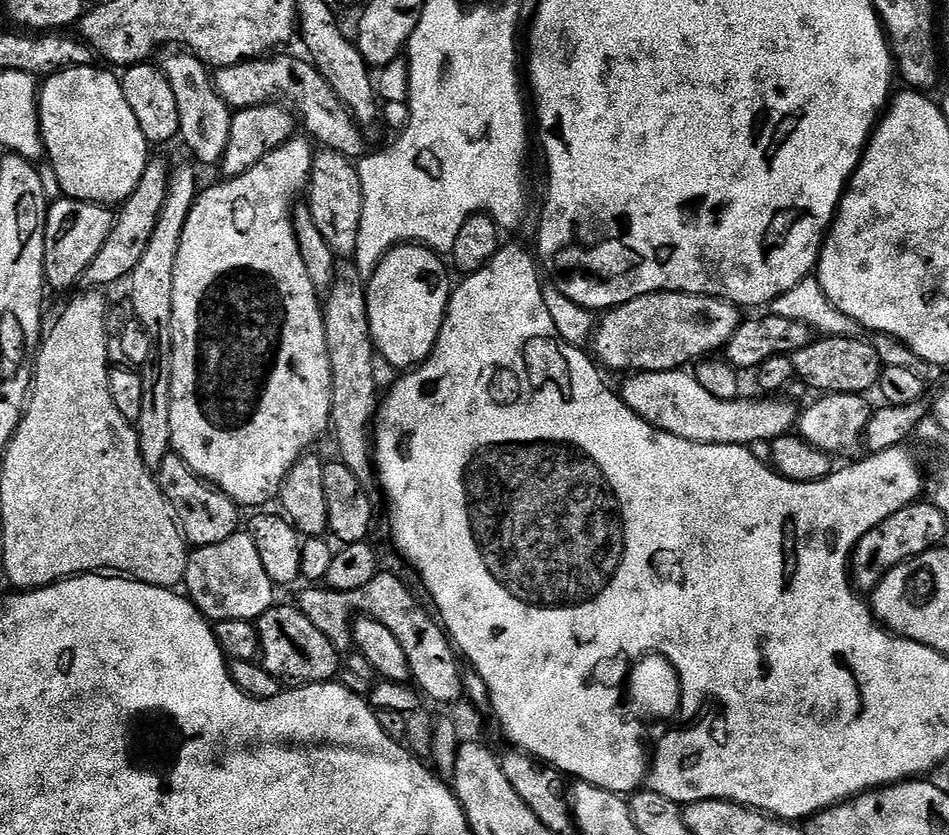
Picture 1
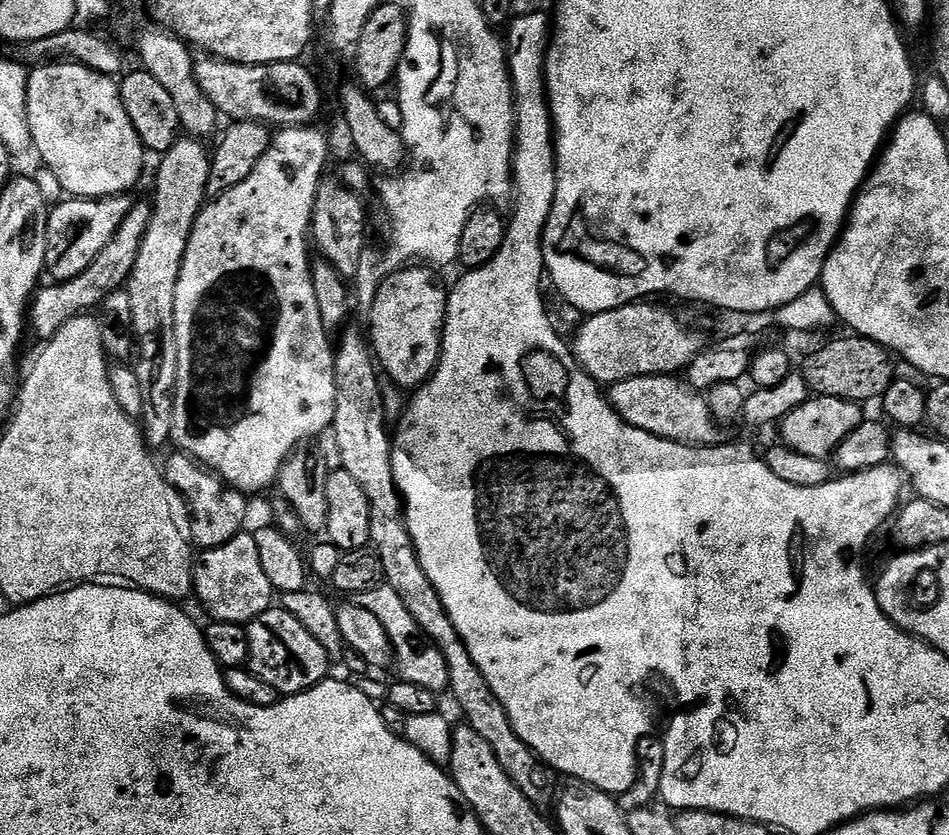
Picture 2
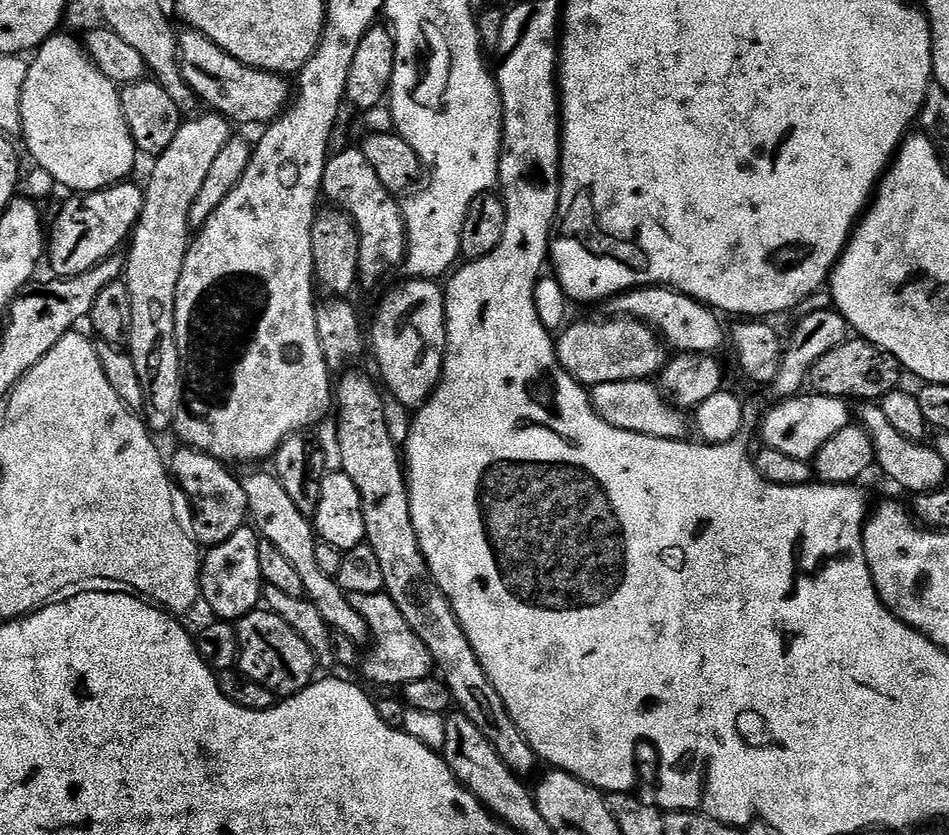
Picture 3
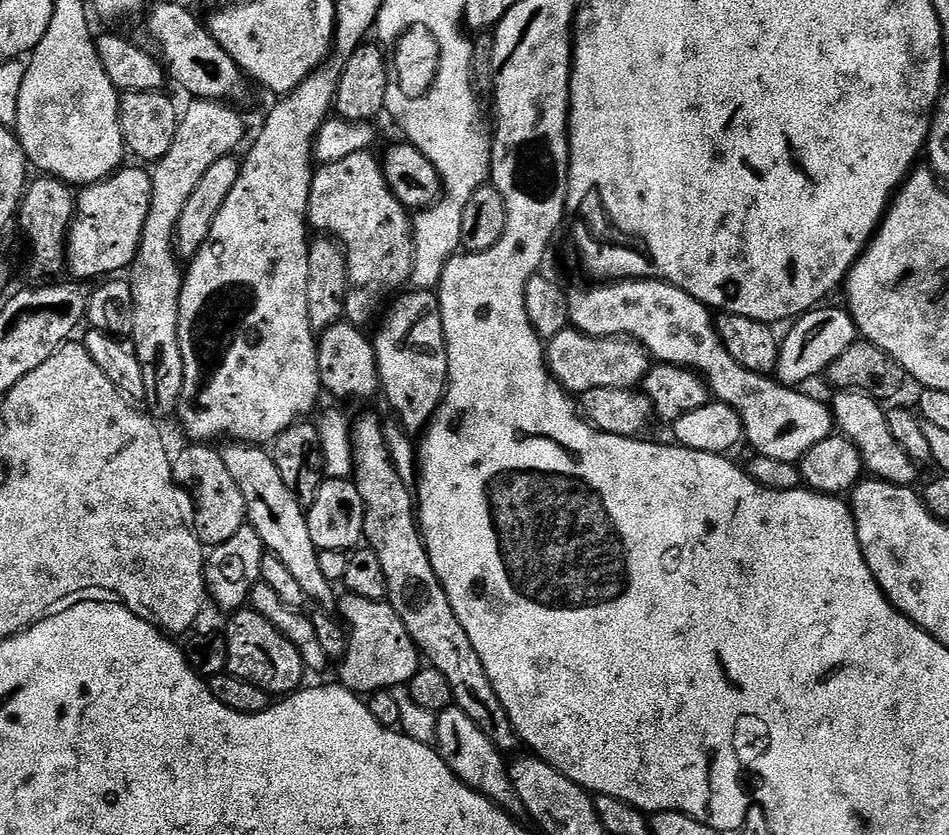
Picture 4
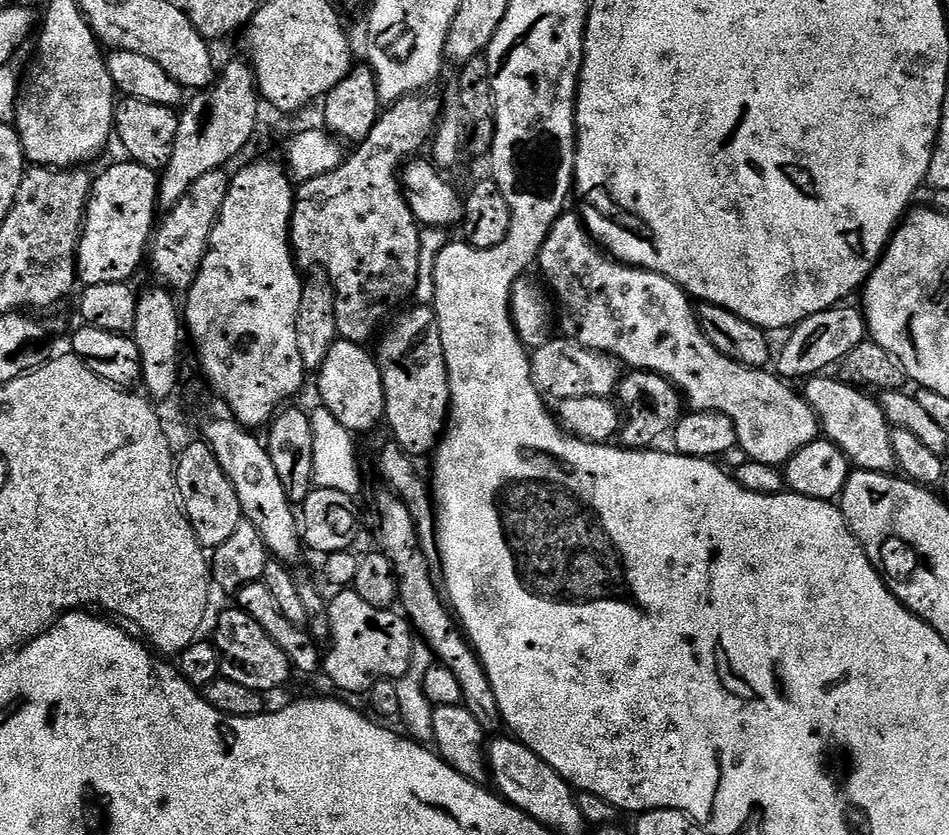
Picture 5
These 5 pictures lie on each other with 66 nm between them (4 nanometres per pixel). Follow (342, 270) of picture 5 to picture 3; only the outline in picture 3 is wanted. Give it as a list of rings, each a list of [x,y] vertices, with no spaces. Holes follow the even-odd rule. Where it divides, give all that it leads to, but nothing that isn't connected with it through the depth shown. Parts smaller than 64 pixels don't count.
[[[359,147],[329,155],[324,167],[322,196],[329,200],[333,209],[349,216],[360,235],[360,278],[359,283],[376,288],[395,268],[403,265],[408,250],[408,234],[404,230],[404,209],[401,201],[378,182],[378,174],[366,162]]]

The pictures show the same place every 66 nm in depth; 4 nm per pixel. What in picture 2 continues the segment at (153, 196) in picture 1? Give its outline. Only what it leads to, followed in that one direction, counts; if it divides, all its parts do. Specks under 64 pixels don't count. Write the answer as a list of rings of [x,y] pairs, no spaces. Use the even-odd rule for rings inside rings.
[[[133,203],[130,214],[126,214],[114,238],[106,242],[102,254],[98,254],[98,258],[94,258],[94,262],[90,262],[90,266],[86,266],[86,270],[82,270],[78,278],[49,283],[49,288],[41,287],[33,295],[26,312],[26,320],[30,325],[30,332],[33,332],[40,342],[51,340],[54,334],[58,334],[58,330],[62,330],[62,326],[66,326],[66,322],[70,322],[70,318],[99,309],[111,292],[117,292],[119,288],[127,285],[134,270],[134,262],[138,262],[138,250],[142,246],[142,238],[146,234],[151,213],[151,203]]]

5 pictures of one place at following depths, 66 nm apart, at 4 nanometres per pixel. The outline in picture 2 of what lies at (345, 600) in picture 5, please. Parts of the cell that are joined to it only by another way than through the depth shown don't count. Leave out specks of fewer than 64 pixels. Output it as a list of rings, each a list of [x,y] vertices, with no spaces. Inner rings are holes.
[[[379,584],[374,590],[363,592],[354,597],[354,603],[370,610],[378,622],[382,622],[382,630],[392,643],[392,654],[395,667],[400,667],[399,675],[406,682],[414,682],[414,686],[426,686],[426,690],[437,694],[443,693],[448,687],[448,667],[446,658],[442,658],[442,650],[432,644],[432,639],[426,635],[410,618],[410,610],[406,610],[406,602],[398,596],[398,590],[394,590],[387,584]]]

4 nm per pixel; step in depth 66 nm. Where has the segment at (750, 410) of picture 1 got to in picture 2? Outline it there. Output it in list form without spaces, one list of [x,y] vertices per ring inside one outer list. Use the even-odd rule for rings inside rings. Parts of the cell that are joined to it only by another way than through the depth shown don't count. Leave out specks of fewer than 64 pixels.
[[[635,376],[611,385],[606,392],[612,408],[630,426],[646,430],[675,444],[691,444],[694,448],[715,446],[725,439],[725,430],[711,413],[707,399],[683,379],[671,376]]]

